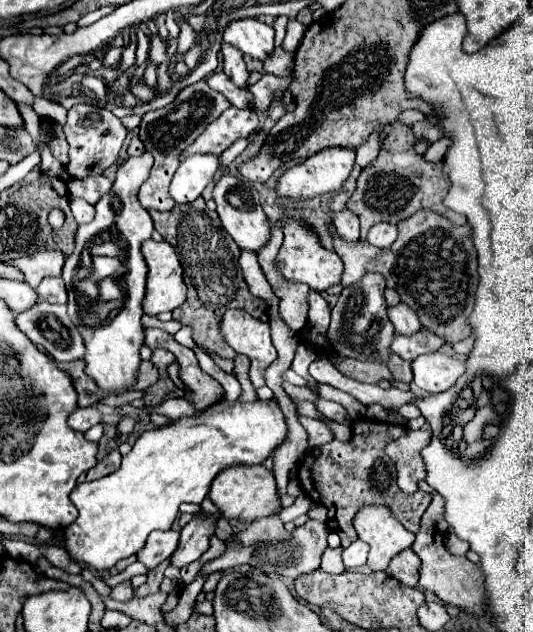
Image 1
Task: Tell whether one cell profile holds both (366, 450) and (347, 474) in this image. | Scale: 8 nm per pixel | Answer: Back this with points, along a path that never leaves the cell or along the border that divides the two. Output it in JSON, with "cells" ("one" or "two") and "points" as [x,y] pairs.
{"cells":"one","points":[[359,465]]}

